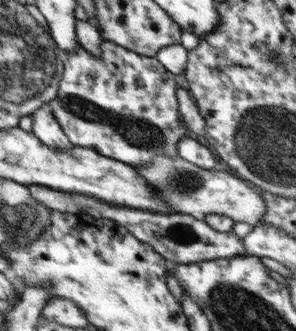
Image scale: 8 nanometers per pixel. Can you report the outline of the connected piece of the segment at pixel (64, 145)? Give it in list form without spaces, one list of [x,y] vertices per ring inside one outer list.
[[[45,103],[31,113],[33,121],[33,132],[44,144],[55,148],[55,150],[71,150],[73,143],[62,130],[61,124],[55,119],[49,105]]]

